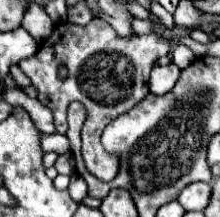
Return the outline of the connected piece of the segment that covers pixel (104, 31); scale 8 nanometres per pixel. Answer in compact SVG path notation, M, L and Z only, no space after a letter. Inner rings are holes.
M93 18L87 26L77 24L57 24L53 34L41 44L39 52L31 58L19 62L21 70L31 78L33 86L39 92L39 102L45 104L53 112L55 128L59 134L67 130L67 106L77 100L87 110L87 120L81 131L81 152L87 170L103 182L109 182L117 170L117 156L103 150L99 138L103 128L117 118L119 114L131 110L147 92L149 72L153 62L171 52L169 40L151 34L151 36L135 36L135 38L119 38L109 22L101 18ZM65 66L69 76L61 78L59 68Z

